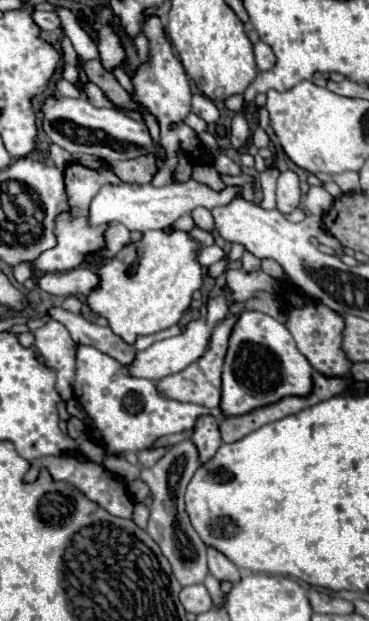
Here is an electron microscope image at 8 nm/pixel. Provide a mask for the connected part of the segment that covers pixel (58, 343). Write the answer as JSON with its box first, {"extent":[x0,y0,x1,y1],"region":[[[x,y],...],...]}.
{"extent":[34,321,76,399],"region":[[[50,321],[44,327],[34,331],[36,335],[36,347],[46,357],[48,365],[56,369],[58,383],[56,389],[64,399],[72,397],[72,383],[74,383],[74,355],[76,355],[76,343],[72,343],[72,337],[68,335],[68,329],[58,323]]]}

